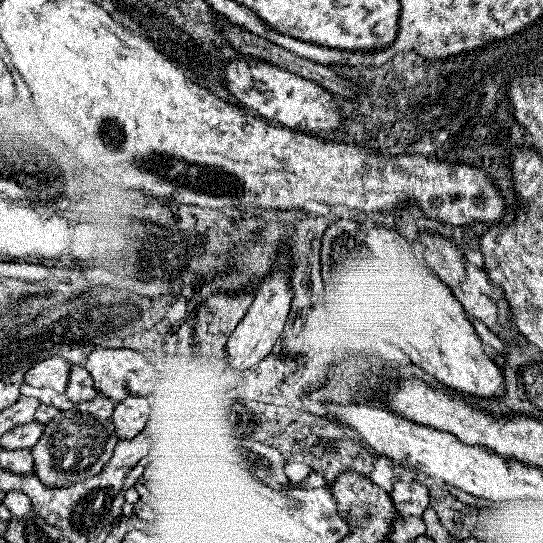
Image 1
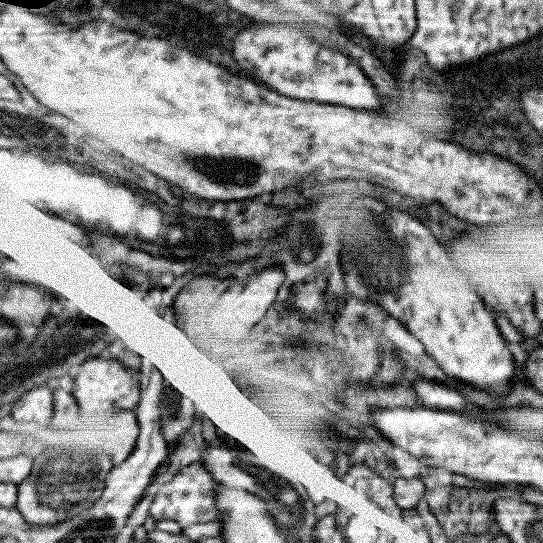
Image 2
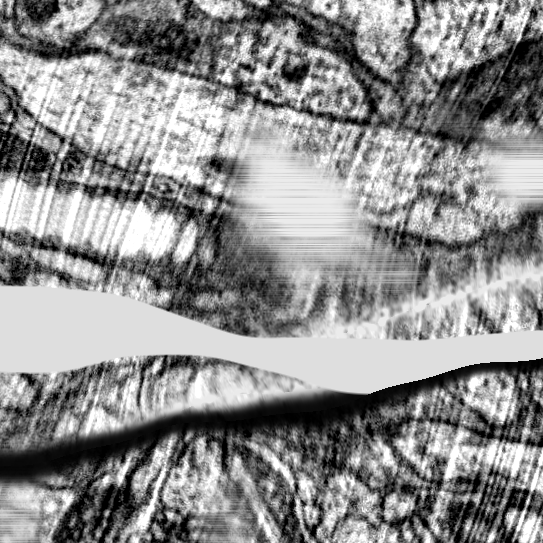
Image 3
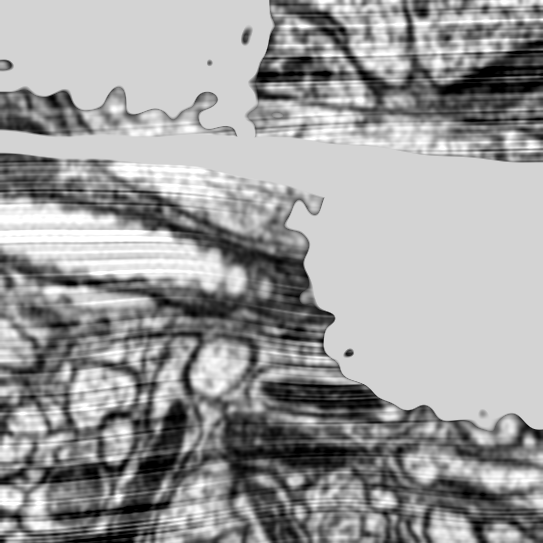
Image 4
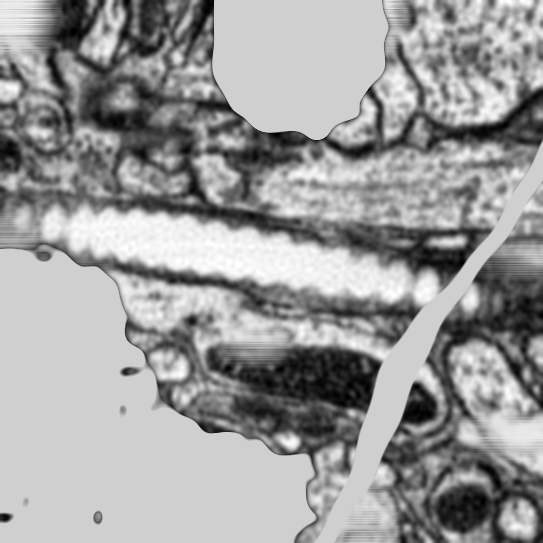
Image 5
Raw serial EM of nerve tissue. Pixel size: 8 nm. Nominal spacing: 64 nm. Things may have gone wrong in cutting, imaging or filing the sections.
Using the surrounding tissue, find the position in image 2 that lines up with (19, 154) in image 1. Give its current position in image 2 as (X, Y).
(21, 124)

